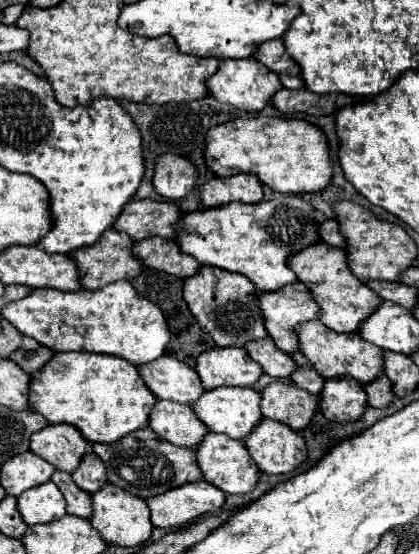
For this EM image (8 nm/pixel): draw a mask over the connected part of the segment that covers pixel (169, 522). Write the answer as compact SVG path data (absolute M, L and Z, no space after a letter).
M207 481L185 483L173 491L147 499L151 523L161 529L181 529L205 513L215 513L223 503L225 493L211 487Z

